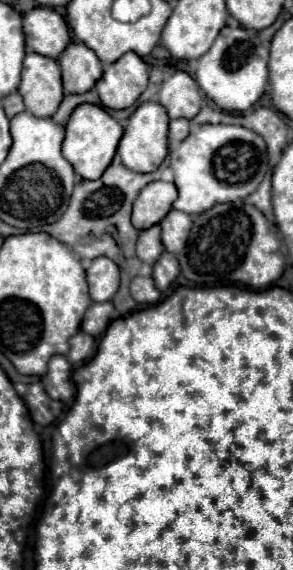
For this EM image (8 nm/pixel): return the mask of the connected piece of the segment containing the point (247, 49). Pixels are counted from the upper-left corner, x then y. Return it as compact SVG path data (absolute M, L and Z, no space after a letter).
M223 28L209 48L207 54L199 58L197 66L197 84L221 110L227 112L245 112L249 110L265 92L265 84L269 78L267 72L269 50L261 44L253 30L245 28Z

